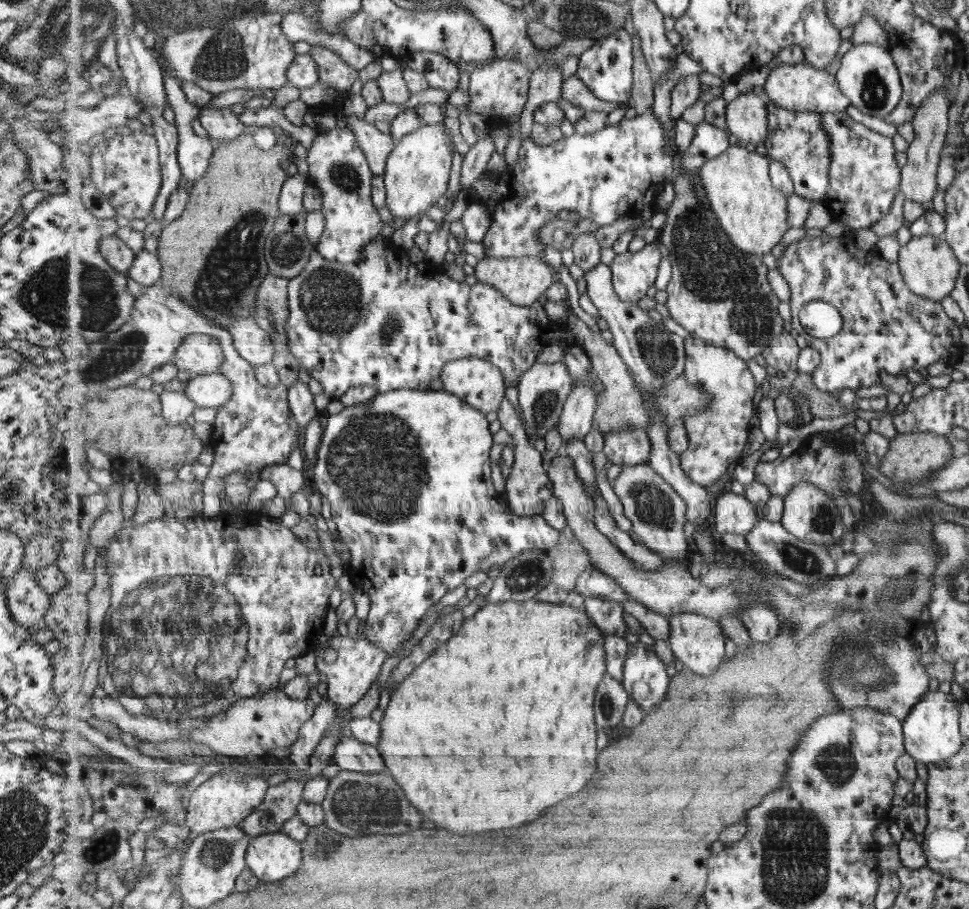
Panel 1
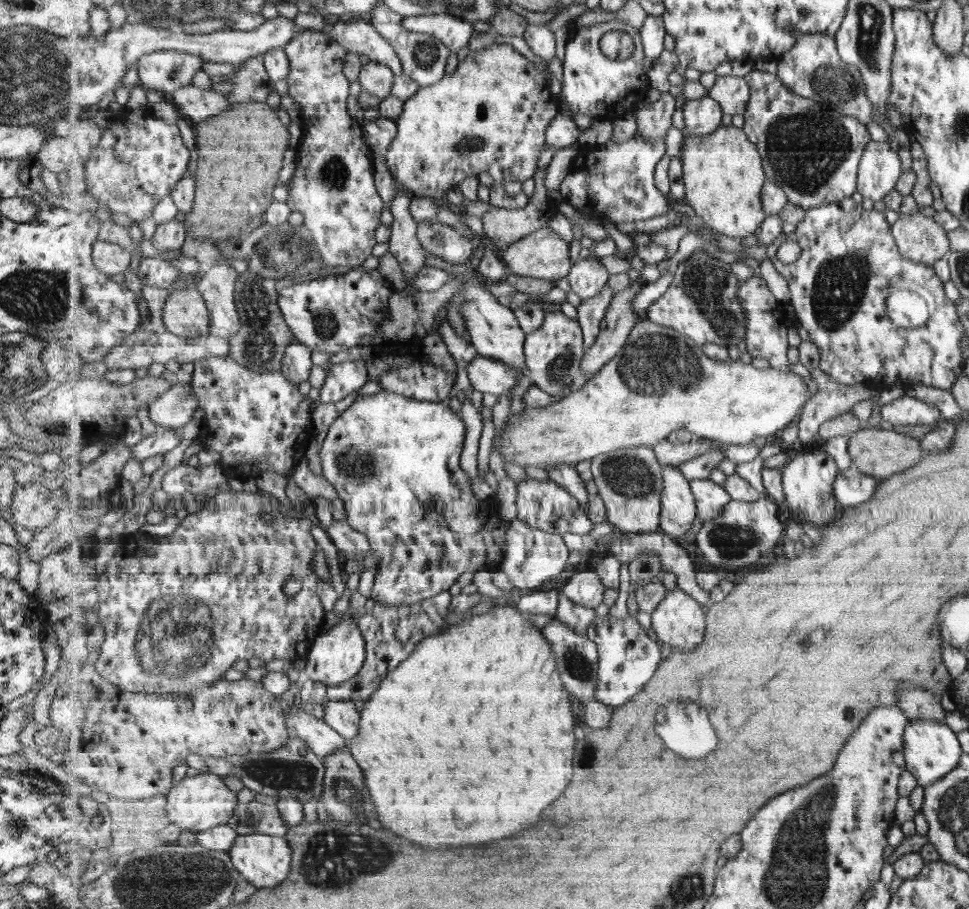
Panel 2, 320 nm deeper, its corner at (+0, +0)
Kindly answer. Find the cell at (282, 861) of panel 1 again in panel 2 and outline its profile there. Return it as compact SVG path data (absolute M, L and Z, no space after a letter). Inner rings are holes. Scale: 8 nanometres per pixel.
M267 834L238 835L229 852L232 862L244 879L257 889L279 886L292 872L292 846L289 845L286 837Z

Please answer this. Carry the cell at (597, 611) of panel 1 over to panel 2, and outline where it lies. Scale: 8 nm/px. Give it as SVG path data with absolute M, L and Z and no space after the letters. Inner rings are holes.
M595 571L574 573L561 592L577 604L595 608L603 602L604 582Z

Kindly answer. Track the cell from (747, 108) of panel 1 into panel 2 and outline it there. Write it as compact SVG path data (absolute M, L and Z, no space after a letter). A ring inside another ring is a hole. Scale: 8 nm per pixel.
M718 76L709 94L717 100L726 118L745 114L750 102L750 86L744 77Z

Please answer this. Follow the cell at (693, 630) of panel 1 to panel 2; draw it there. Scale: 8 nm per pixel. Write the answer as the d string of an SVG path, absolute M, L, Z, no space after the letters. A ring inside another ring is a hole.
M683 589L669 591L651 615L651 633L661 643L670 644L673 650L693 651L704 642L708 626L708 613L703 610L703 605Z

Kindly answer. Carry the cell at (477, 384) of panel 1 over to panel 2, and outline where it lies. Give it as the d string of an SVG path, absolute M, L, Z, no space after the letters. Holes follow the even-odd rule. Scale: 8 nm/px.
M479 355L473 359L467 368L467 373L473 390L481 393L503 396L513 392L513 389L519 385L517 370L487 356Z

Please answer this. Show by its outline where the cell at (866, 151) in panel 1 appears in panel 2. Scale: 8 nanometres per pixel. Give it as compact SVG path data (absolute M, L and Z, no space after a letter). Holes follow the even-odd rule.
M871 140L865 146L861 159L858 192L865 198L877 202L896 188L904 174L897 151L889 149L888 142Z

